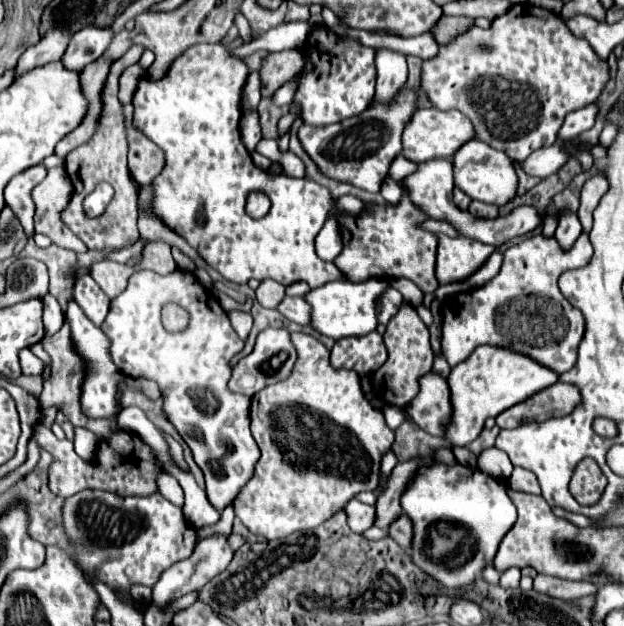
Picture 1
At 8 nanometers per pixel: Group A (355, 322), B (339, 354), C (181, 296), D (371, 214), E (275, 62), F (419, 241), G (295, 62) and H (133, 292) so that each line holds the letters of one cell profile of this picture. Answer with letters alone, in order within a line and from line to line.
A
B
C H
D F
E G

